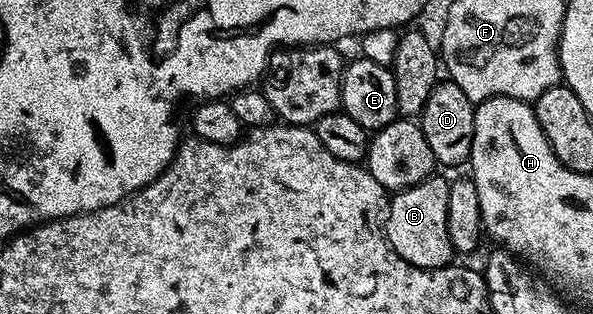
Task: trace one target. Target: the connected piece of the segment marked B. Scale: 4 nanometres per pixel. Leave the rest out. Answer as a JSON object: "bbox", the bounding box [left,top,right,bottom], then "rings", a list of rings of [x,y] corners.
{"bbox":[381,176,453,270],"rings":[[[432,176],[408,190],[398,191],[387,206],[387,223],[381,229],[388,244],[409,264],[417,268],[432,270],[448,265],[452,261],[453,249],[449,238],[449,194],[451,182]]]}

